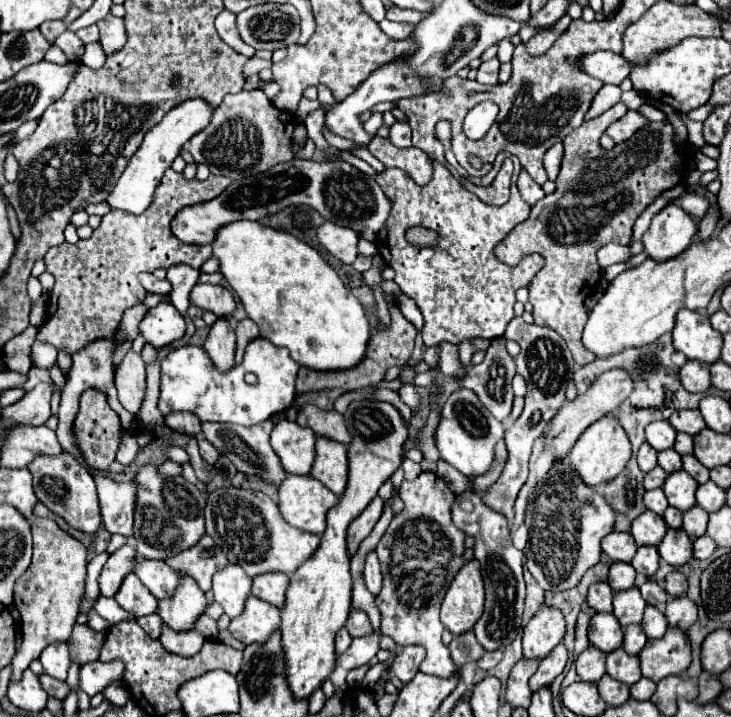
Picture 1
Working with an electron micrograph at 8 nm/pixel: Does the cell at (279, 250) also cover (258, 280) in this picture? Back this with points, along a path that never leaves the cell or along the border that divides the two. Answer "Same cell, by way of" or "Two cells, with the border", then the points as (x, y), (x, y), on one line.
Same cell, by way of (259, 260)

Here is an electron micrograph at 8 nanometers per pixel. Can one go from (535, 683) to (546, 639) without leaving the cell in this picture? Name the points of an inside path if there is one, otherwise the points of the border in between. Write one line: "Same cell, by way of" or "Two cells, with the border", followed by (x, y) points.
Two cells, with the border (539, 659), (545, 659), (545, 657), (549, 655), (549, 653), (553, 651), (553, 649), (557, 647), (559, 643), (562, 642)

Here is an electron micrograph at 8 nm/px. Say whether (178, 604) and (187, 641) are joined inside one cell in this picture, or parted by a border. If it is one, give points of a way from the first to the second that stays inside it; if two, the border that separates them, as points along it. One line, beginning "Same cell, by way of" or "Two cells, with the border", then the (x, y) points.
Two cells, with the border (163, 623), (165, 623), (167, 627), (172, 627), (175, 631), (190, 631), (193, 629)

